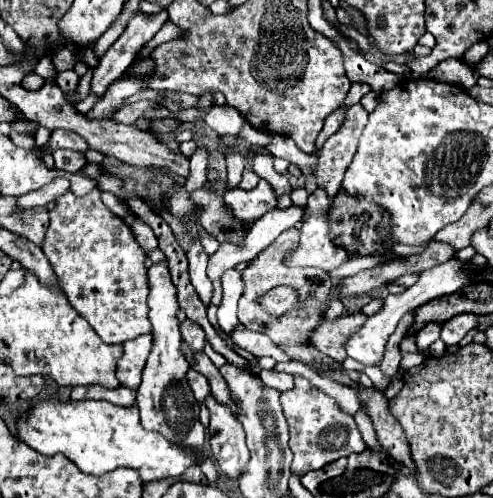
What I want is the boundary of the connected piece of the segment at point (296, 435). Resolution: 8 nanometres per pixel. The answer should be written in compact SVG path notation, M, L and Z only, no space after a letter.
M296 379L294 389L280 395L284 417L290 425L290 449L294 453L292 473L304 475L312 469L320 469L326 463L332 463L350 453L360 453L366 445L354 423L354 417L342 413L334 399L314 389L306 379Z

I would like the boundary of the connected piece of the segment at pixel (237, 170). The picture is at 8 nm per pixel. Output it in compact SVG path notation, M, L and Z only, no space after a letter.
M228 153L226 157L228 157L226 165L228 165L228 173L230 173L228 179L226 179L226 189L234 189L234 187L238 187L240 177L242 177L244 159L240 159L240 157L244 157L244 155L240 155L240 153Z

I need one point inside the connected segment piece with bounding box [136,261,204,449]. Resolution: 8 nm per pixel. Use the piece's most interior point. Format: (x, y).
(167, 405)

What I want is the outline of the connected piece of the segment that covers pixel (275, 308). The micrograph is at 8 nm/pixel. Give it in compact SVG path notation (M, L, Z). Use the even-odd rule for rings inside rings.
M276 287L272 291L268 291L264 297L260 297L260 303L264 305L264 309L268 309L268 313L272 315L284 315L288 309L296 307L296 293L288 287Z

